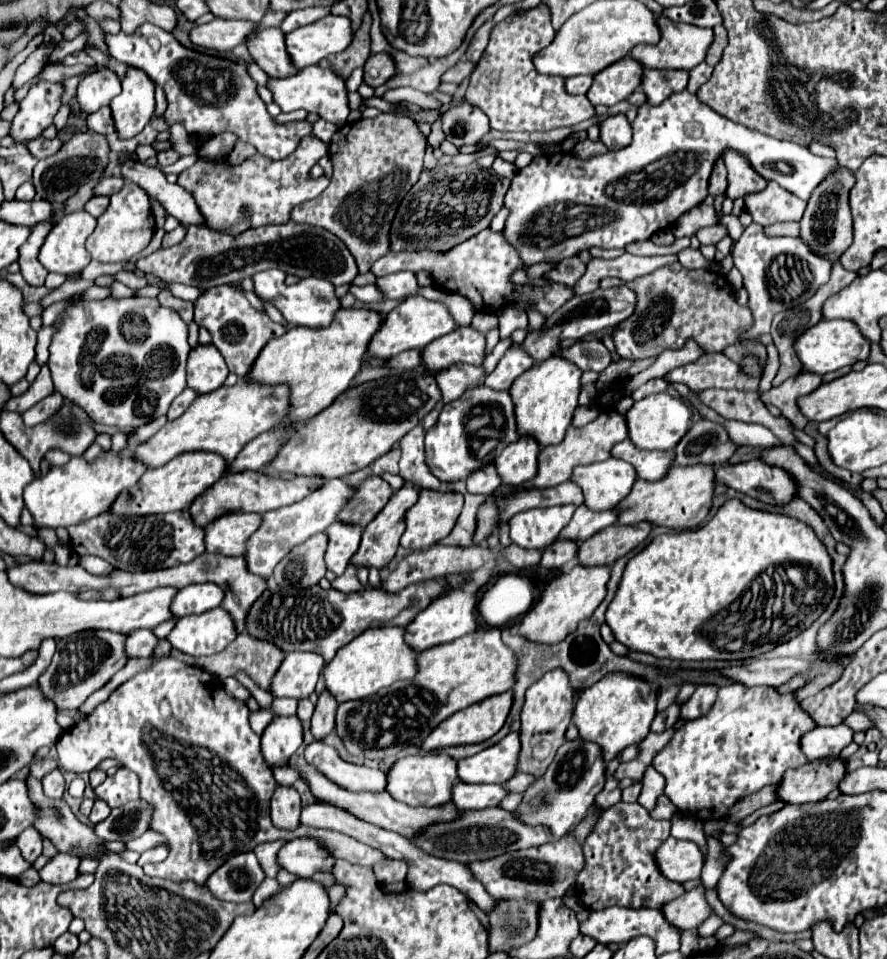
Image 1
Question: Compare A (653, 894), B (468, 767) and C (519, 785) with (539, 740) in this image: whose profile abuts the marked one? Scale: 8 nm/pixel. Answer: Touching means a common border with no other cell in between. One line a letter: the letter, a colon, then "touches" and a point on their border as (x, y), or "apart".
A: apart
B: touches (519, 750)
C: touches (528, 773)

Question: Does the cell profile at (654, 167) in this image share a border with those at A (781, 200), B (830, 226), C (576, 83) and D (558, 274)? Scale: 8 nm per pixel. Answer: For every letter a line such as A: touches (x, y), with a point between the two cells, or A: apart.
A: touches (788, 190)
B: touches (822, 182)
C: apart
D: touches (565, 258)

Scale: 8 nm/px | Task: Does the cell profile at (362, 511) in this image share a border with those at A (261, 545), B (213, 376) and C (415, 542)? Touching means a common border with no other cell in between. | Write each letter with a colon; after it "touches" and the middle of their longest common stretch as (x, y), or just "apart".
A: touches (345, 504)
B: apart
C: apart

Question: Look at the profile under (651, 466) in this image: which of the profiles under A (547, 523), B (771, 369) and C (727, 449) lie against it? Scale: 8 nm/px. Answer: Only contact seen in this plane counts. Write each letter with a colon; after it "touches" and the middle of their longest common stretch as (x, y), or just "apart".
A: apart
B: apart
C: touches (672, 458)

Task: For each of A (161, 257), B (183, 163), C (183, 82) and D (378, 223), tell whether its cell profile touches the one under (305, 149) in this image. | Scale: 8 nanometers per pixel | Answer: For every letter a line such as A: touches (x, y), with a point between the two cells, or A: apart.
A: touches (243, 230)
B: touches (187, 168)
C: touches (288, 155)
D: touches (308, 200)

